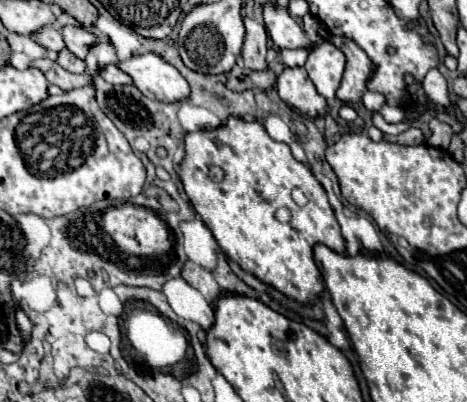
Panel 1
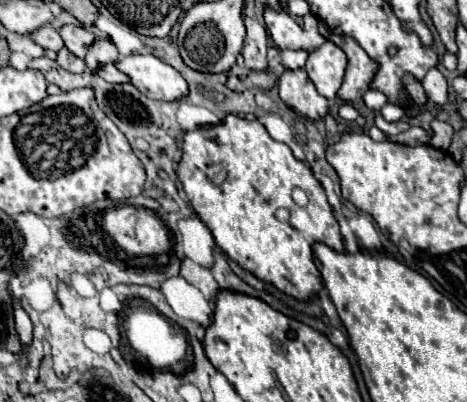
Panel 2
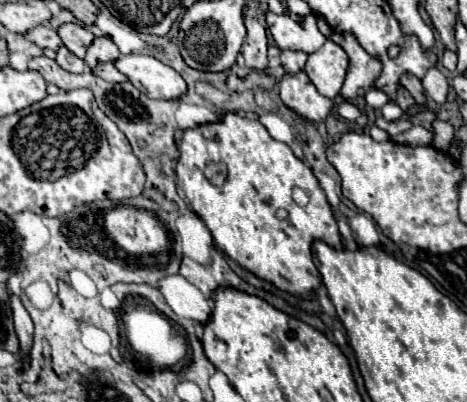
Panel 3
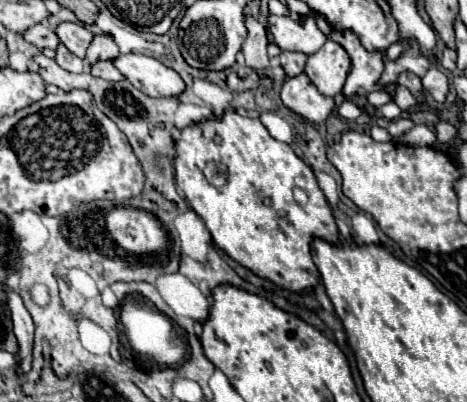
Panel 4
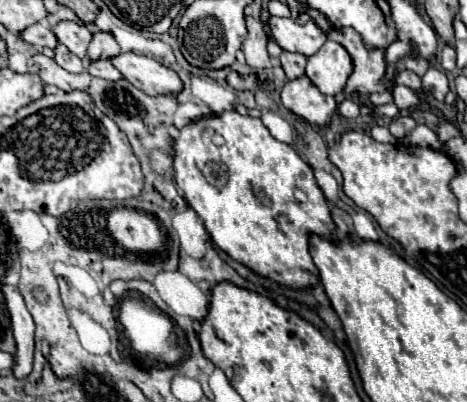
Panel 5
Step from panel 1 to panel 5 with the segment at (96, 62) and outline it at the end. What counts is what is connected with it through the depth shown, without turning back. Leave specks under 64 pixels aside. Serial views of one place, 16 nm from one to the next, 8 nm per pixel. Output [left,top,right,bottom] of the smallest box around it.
[86,32,120,60]

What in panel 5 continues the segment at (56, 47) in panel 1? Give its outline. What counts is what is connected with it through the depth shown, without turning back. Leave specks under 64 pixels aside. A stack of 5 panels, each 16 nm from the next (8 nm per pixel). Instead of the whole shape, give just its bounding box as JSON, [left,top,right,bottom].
[22,22,58,50]

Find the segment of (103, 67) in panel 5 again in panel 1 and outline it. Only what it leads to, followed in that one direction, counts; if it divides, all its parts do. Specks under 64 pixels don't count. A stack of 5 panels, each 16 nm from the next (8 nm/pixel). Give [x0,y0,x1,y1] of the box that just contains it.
[100,66,132,86]

